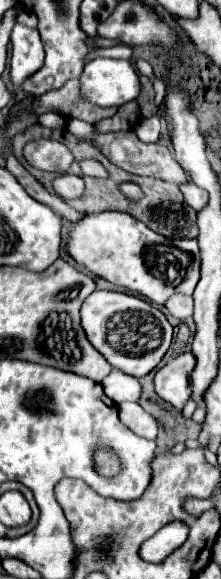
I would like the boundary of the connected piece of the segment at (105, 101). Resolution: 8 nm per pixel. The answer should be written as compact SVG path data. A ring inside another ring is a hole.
M95 58L81 74L83 96L99 106L123 106L137 100L141 82L129 60Z

